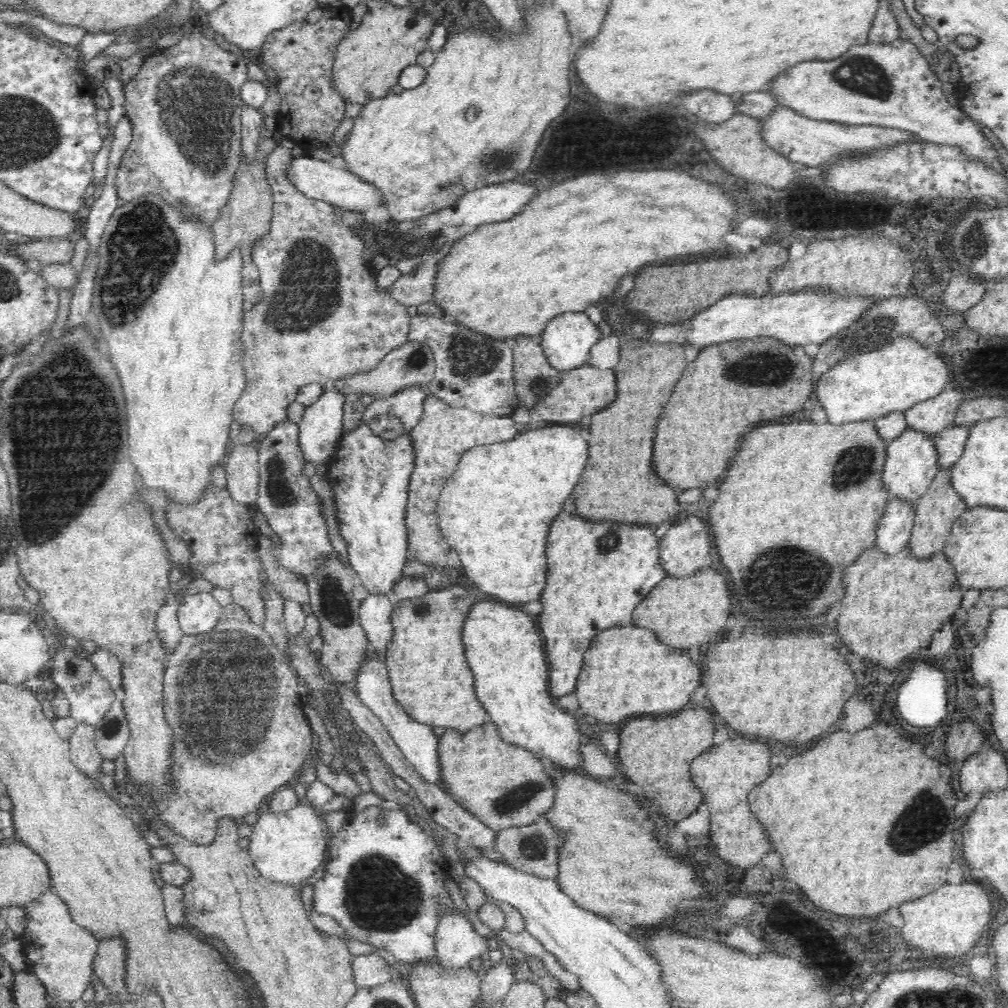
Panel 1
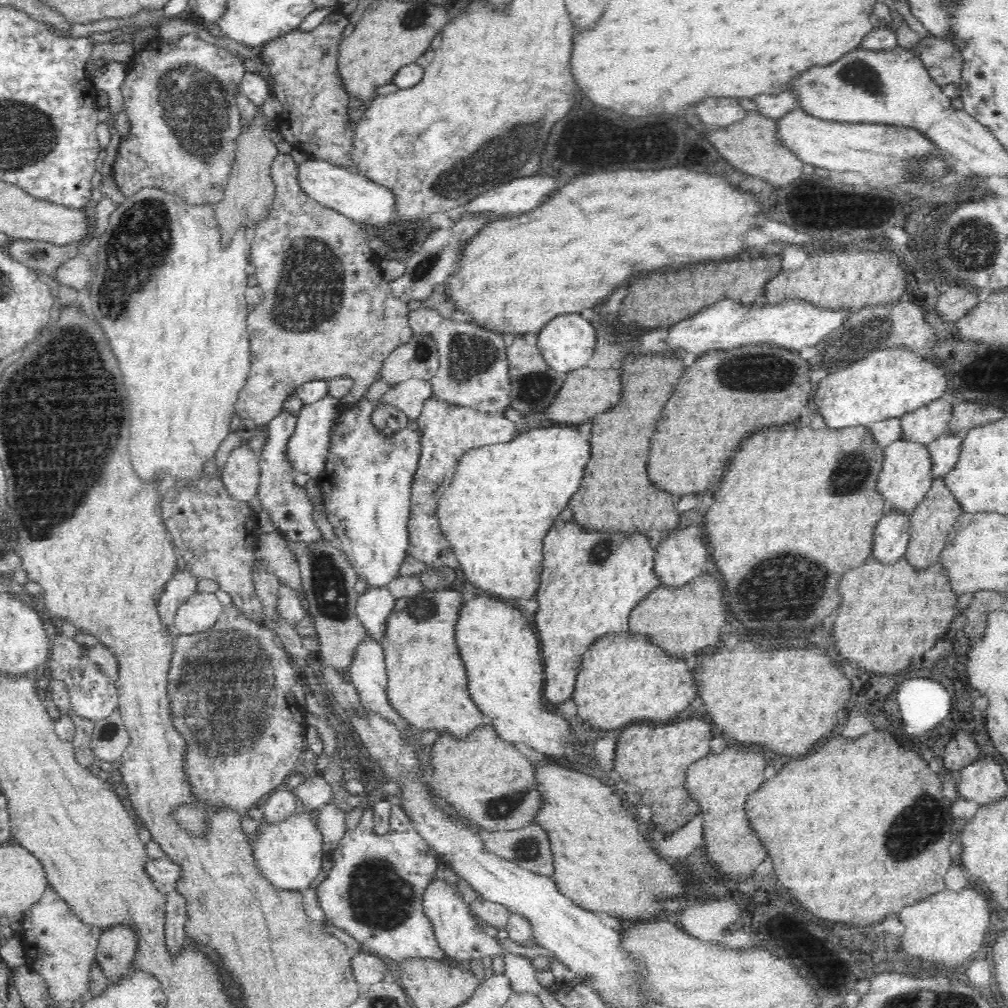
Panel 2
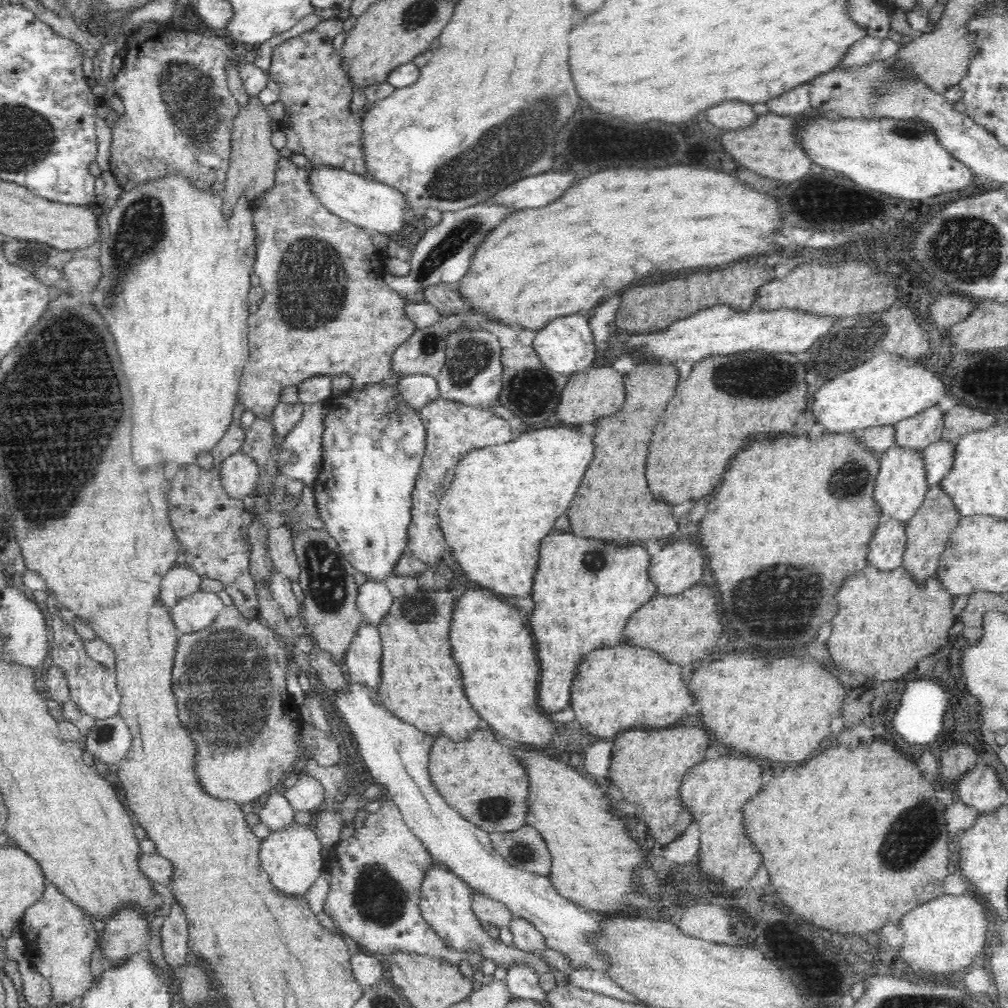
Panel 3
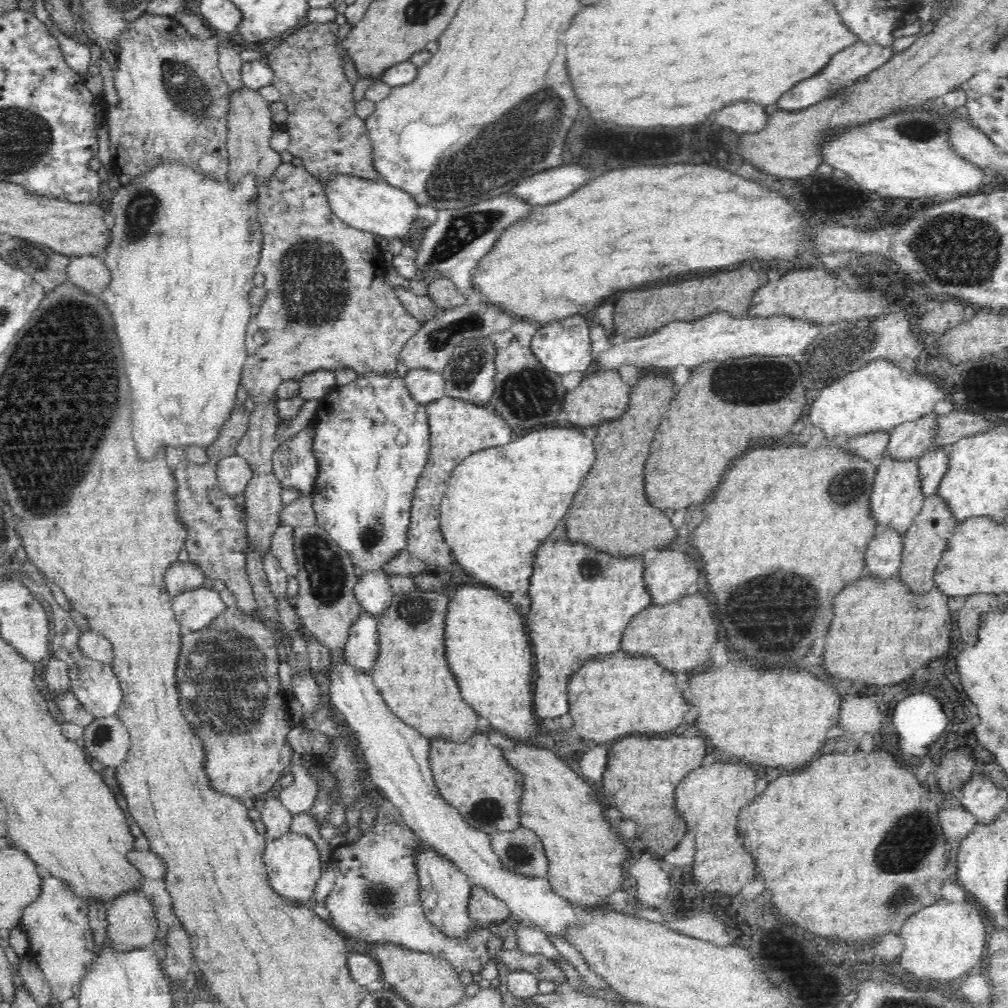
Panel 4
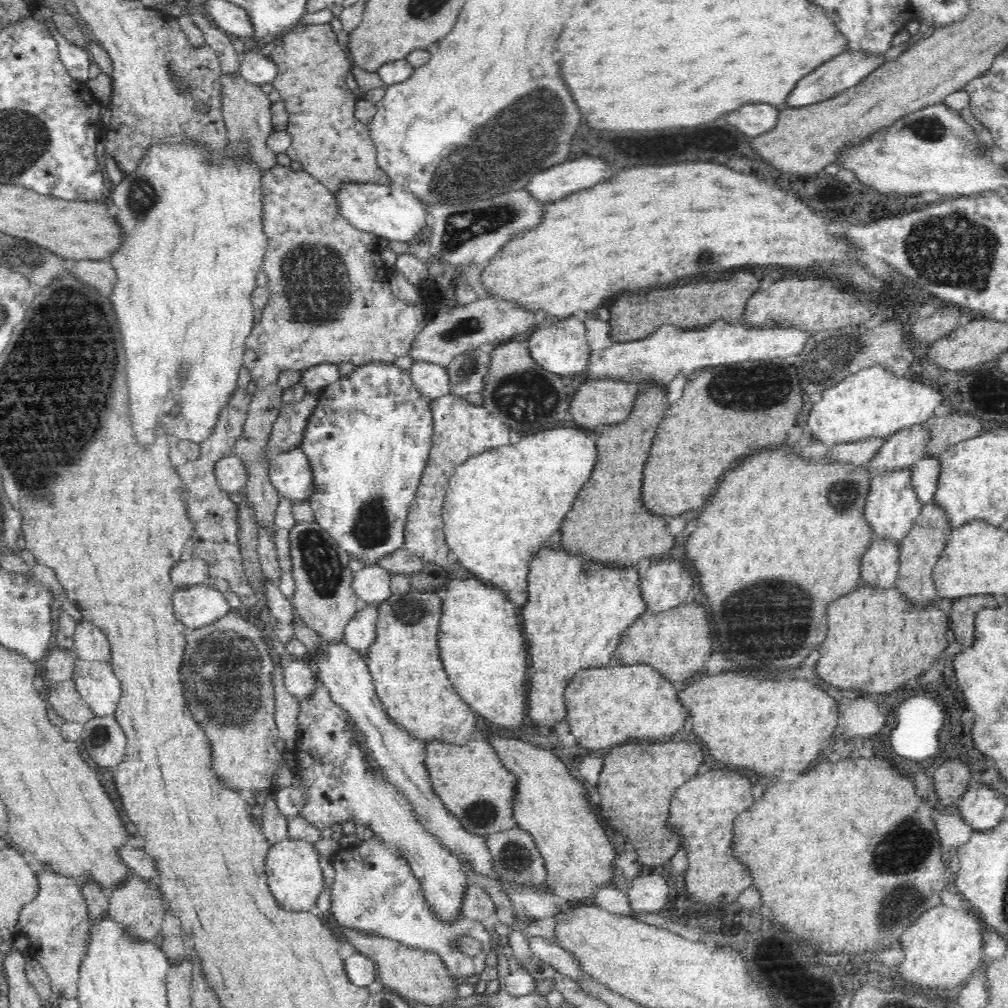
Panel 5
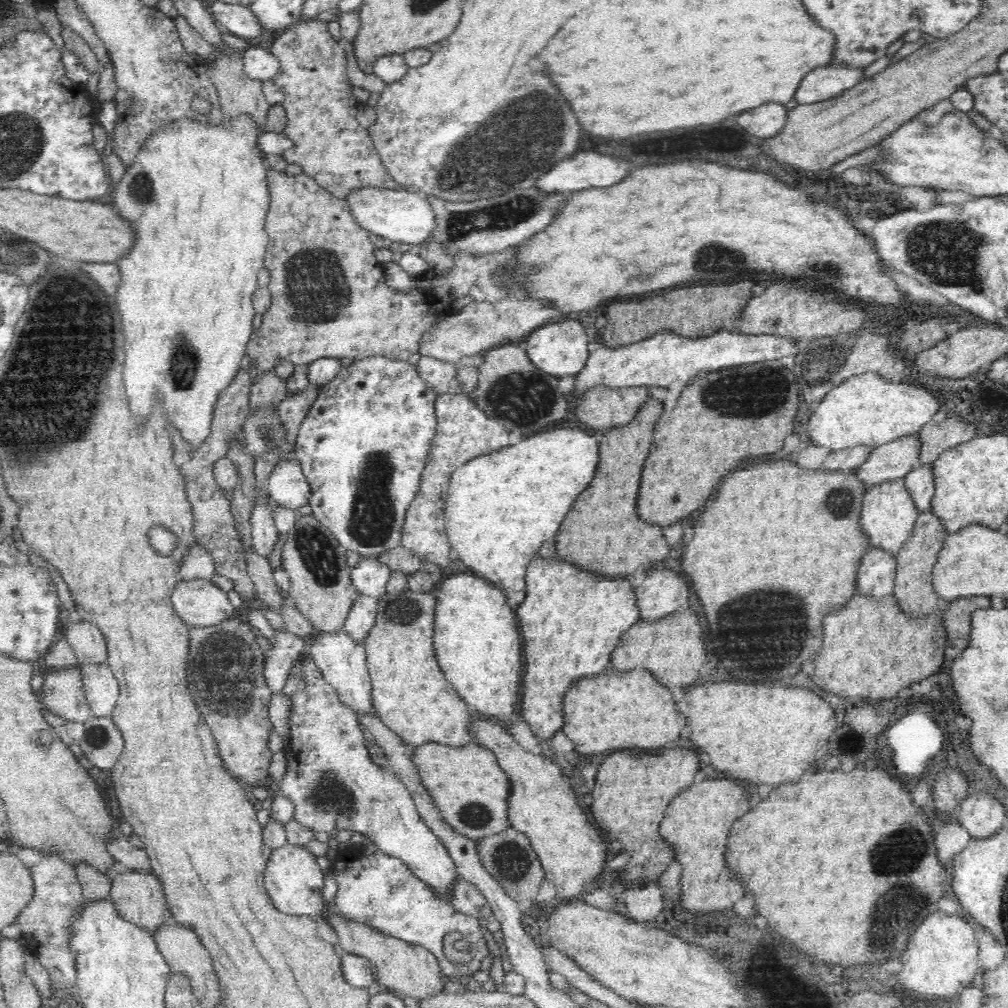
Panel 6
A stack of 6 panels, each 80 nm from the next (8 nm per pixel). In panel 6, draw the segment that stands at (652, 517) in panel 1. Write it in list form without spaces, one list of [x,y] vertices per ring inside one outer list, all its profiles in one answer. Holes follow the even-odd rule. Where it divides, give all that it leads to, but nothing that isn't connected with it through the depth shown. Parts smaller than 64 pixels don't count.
[[[647,398],[648,402],[640,406],[634,420],[622,428],[612,427],[604,430],[604,438],[600,440],[600,462],[594,474],[594,480],[590,486],[582,492],[582,496],[576,498],[572,510],[568,512],[566,520],[562,522],[562,528],[558,532],[558,556],[566,556],[566,560],[578,560],[582,568],[598,568],[598,572],[634,572],[636,568],[662,562],[670,554],[664,537],[664,526],[646,522],[638,516],[638,492],[640,492],[640,480],[642,480],[642,466],[648,458],[650,446],[652,446],[652,434],[656,428],[656,422],[660,420],[660,414],[664,412],[662,400]]]

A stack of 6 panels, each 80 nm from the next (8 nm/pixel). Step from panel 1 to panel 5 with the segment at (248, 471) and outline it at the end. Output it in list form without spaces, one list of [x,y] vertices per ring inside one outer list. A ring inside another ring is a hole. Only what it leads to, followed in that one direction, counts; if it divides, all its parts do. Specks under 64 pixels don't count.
[[[233,454],[218,460],[215,466],[215,476],[219,487],[235,498],[249,480],[244,461]]]

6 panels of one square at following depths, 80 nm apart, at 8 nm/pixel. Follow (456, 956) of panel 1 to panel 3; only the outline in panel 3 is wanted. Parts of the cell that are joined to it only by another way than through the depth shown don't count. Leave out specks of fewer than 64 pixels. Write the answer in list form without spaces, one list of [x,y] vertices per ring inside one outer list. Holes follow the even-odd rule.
[[[435,863],[422,882],[419,907],[428,924],[436,931],[442,942],[454,951],[494,960],[496,965],[504,966],[504,968],[508,968],[512,963],[528,963],[539,975],[551,972],[544,957],[535,952],[523,951],[512,945],[506,946],[500,939],[493,940],[484,931],[481,921],[472,910],[471,900],[472,890],[467,884],[453,872],[449,872],[445,865],[440,866]]]

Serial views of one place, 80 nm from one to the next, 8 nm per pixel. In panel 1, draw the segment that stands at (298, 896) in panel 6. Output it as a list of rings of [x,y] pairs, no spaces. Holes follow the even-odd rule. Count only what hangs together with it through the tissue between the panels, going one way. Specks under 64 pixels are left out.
[[[308,802],[286,810],[264,807],[253,827],[248,851],[255,868],[269,881],[302,886],[322,864],[327,849],[326,830],[320,810]]]

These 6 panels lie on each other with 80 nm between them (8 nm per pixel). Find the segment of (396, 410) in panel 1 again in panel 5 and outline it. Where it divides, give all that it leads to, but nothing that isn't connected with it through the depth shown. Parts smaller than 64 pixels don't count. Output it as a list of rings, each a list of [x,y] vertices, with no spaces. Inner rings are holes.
[[[426,362],[414,363],[408,370],[418,394],[422,394],[428,400],[436,400],[450,392],[449,378],[446,368]]]

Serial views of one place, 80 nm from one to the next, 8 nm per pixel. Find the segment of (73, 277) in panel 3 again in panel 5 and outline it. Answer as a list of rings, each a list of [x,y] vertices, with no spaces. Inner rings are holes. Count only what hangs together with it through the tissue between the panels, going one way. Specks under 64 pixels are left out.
[[[108,257],[102,260],[84,258],[74,261],[69,274],[102,296],[108,296],[112,292],[116,280],[114,267]]]

